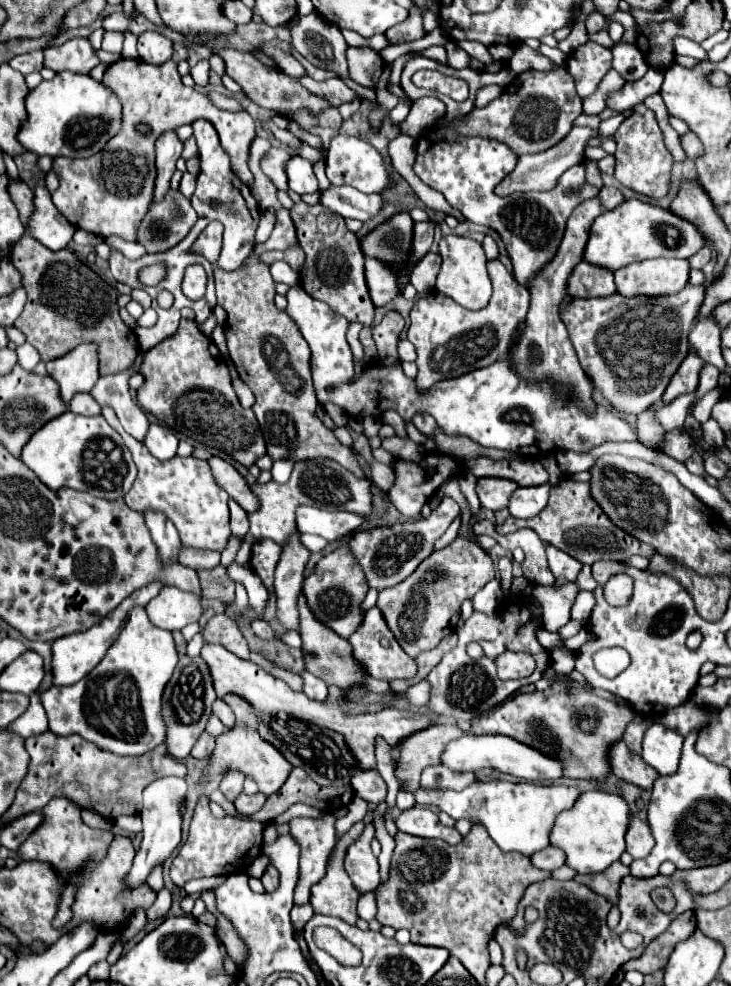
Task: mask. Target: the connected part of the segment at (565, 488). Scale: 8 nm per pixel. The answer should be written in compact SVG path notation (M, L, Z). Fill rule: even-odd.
M564 479L556 487L550 489L548 503L538 515L534 515L532 519L508 517L502 525L496 527L496 531L500 535L508 535L508 533L514 533L524 527L534 529L544 543L550 543L550 545L562 549L564 553L572 555L580 563L588 563L588 565L592 565L594 561L600 561L600 559L626 561L632 555L642 555L646 559L652 559L652 555L654 555L654 549L650 545L636 541L636 537L628 537L628 533L624 533L622 529L616 529L616 525L612 525L612 521L608 521L608 517L604 517L604 513L600 513L600 507L590 497L588 483L576 483L570 479Z

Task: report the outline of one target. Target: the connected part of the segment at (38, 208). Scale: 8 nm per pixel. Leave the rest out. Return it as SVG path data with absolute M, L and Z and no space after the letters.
M44 183L34 187L34 213L26 223L26 235L40 241L50 251L66 249L76 227L56 209Z

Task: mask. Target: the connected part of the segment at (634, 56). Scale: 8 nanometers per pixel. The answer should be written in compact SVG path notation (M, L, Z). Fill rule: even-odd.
M624 41L614 43L612 57L614 57L612 59L612 67L616 71L620 71L626 81L640 79L648 71L648 63L644 61L642 53L630 43L624 43Z

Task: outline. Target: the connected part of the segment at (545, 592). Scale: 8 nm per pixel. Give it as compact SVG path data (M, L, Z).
M568 583L564 589L552 589L534 585L532 593L544 607L544 627L548 631L558 631L570 621L570 607L580 589L574 583Z

